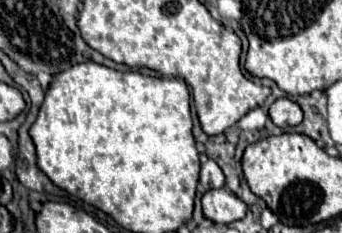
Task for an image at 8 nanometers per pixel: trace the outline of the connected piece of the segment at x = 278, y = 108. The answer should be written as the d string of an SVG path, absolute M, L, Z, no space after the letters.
M282 97L282 99L274 101L274 103L270 105L268 115L270 115L272 123L274 123L276 127L282 127L282 129L294 127L294 125L302 123L302 109L300 109L300 105L294 103L294 101L288 99L288 97Z

